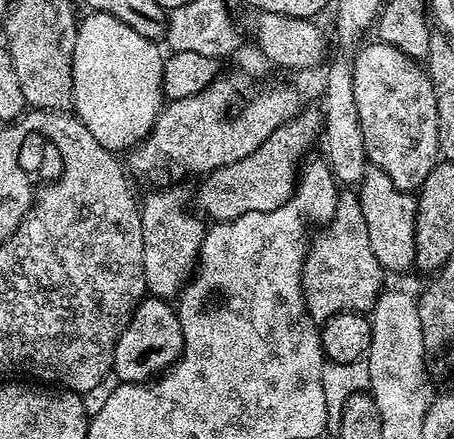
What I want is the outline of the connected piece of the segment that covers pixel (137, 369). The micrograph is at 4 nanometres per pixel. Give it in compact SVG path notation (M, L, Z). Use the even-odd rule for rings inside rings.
M148 295L139 303L133 318L121 330L111 363L113 374L125 384L142 384L167 371L183 352L183 327L166 299Z

